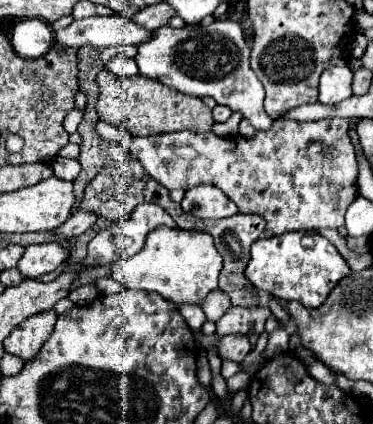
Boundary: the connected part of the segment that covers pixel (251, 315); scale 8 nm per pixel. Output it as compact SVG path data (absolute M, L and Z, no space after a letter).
M232 305L220 321L216 321L216 335L224 337L230 333L242 333L242 335L252 335L252 333L262 333L264 331L264 321L270 317L270 309L262 305L254 305L252 309Z

